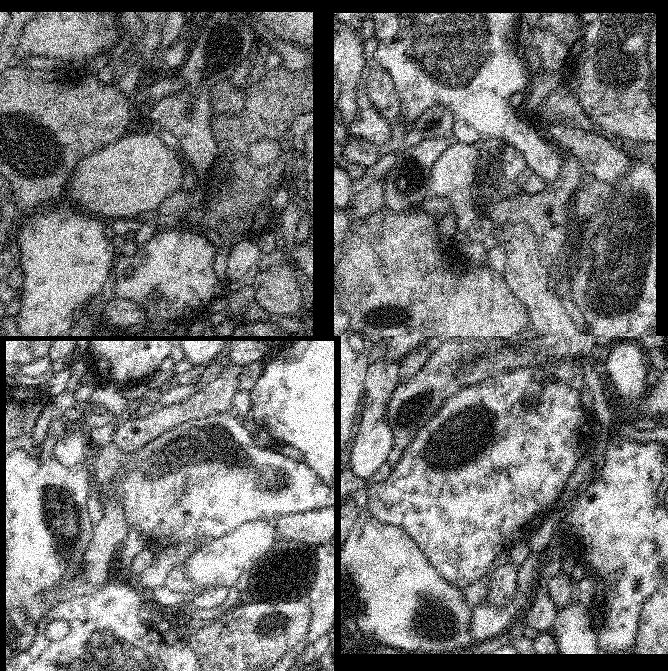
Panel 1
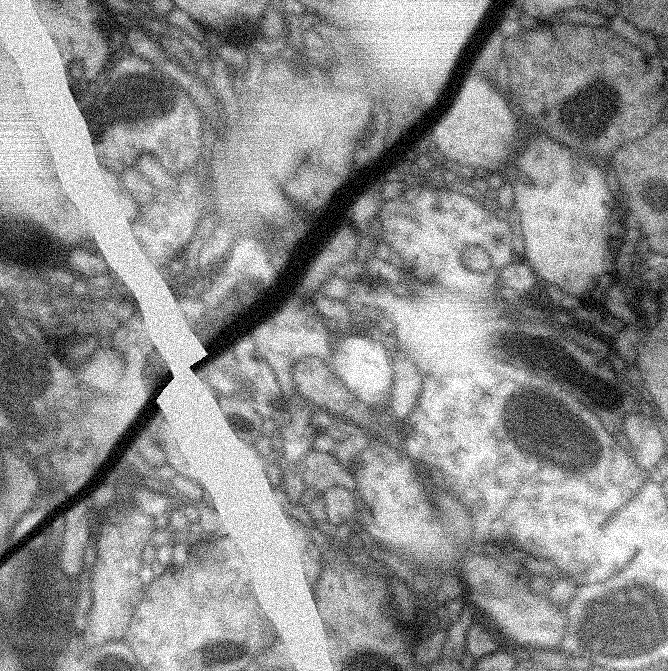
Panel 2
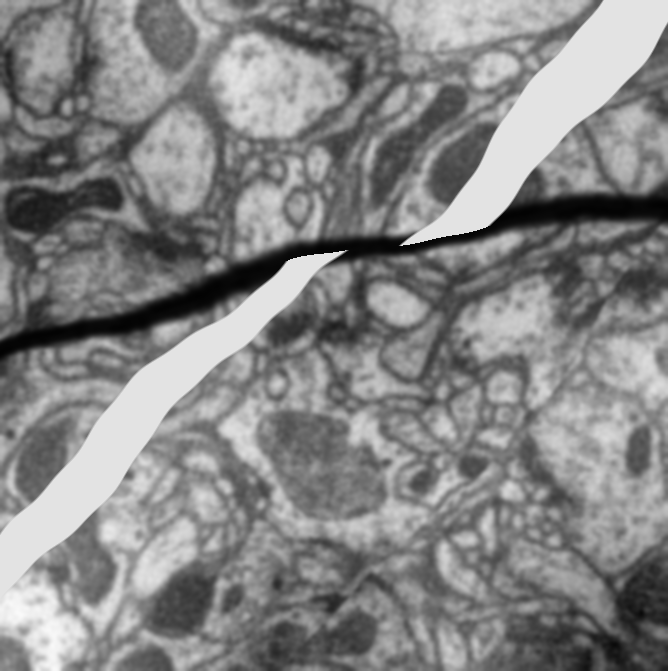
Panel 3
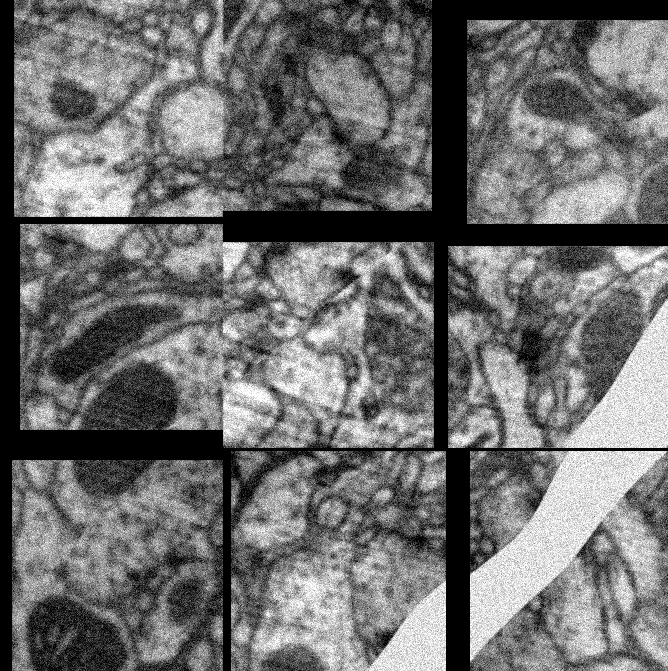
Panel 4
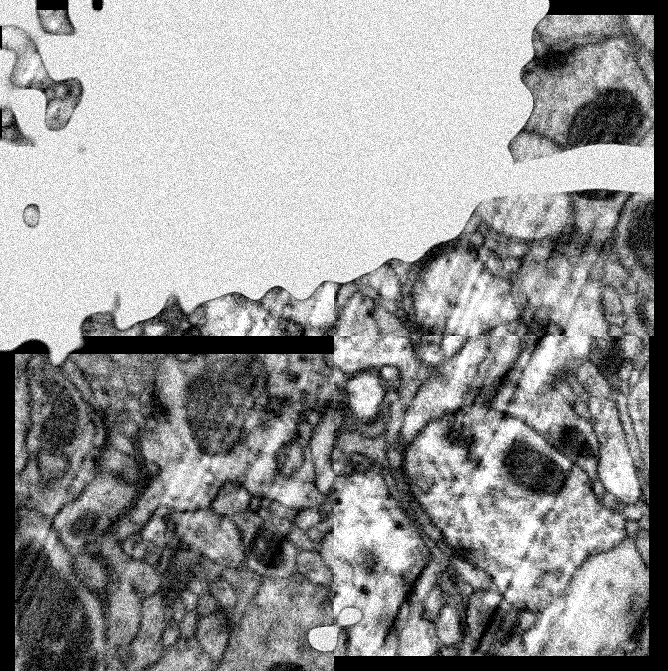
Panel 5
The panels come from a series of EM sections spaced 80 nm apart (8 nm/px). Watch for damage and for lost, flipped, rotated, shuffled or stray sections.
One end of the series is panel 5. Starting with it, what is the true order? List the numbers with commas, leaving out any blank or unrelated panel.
5, 1, 3, 2, 4

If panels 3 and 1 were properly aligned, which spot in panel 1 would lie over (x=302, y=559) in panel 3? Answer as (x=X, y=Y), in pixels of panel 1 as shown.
(x=536, y=22)

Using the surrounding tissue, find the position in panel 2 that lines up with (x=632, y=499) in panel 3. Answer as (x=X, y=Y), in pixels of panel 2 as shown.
(x=191, y=652)

